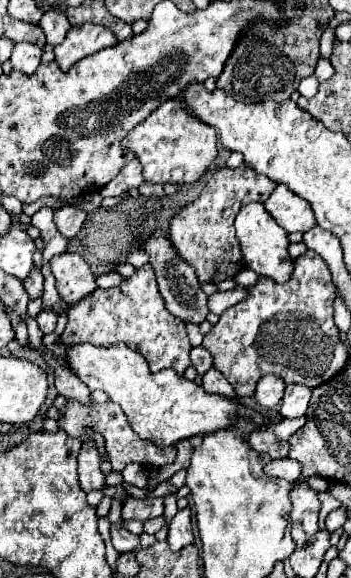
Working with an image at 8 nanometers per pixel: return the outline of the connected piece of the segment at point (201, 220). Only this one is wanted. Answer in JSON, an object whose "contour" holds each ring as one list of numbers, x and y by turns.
{"contour":[[241,163,235,169,223,167,215,171,215,175,209,179,209,183,193,203,185,205,177,215,171,217,171,241,179,255,187,259,187,263,195,265,201,283,221,283,225,279,235,279,237,273,245,269,233,221,243,205,255,201,265,203,275,187,277,183,263,177,247,163]]}

